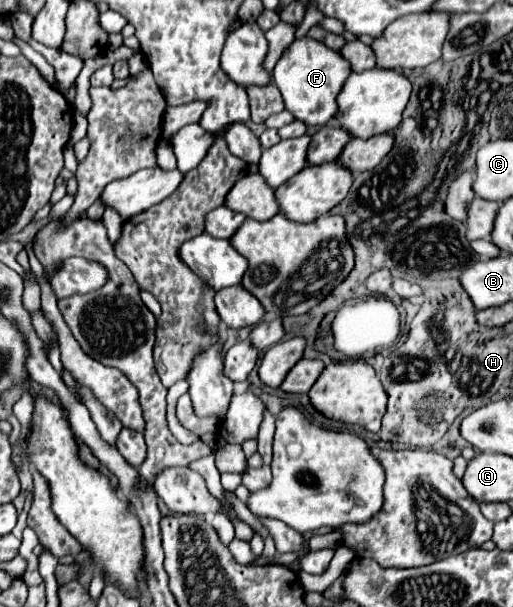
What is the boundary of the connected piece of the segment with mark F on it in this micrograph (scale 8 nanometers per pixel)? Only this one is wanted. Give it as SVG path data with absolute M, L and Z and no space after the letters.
M309 35L295 39L281 55L273 69L273 83L279 87L285 107L307 125L325 125L337 113L337 95L341 93L347 77L351 75L351 63L343 59L339 51L329 49L323 41Z

